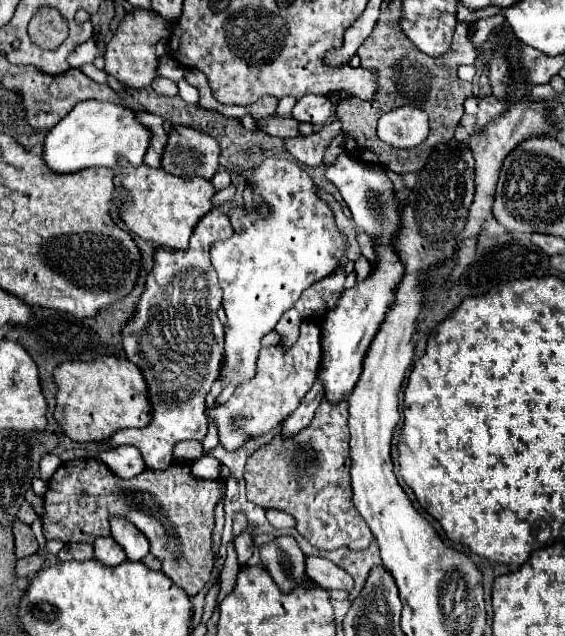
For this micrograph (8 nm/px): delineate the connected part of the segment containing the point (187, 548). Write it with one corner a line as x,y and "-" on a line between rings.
92,457
66,461
48,481
48,491
44,495
44,515
42,531
46,541
62,543
94,543
96,537
106,537
110,533
110,519
124,517
134,523
150,541
150,553
162,563
162,573
168,575
178,587
188,595
196,595
210,579
214,567
212,533
214,533
214,505
220,499
220,487
212,479
194,479
188,465
174,463
164,471
144,471
134,479
120,479
108,471
102,463

